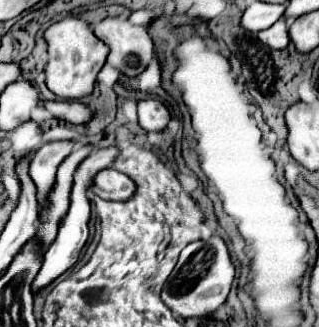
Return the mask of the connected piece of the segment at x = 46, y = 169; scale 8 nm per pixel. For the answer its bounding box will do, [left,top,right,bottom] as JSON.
[28,141,72,209]

